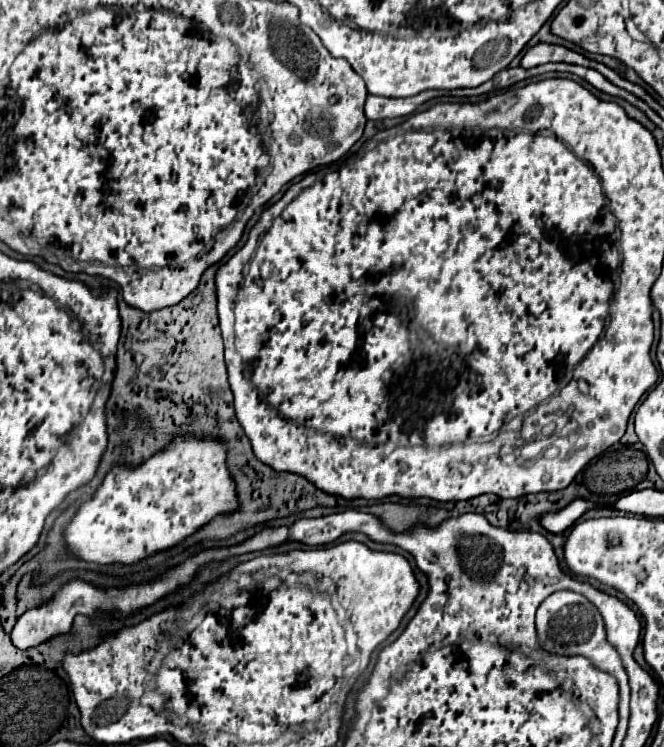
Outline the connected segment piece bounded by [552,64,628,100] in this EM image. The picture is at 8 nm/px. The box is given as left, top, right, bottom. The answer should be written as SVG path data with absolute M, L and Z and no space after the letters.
M554 64L552 66L554 72L570 72L570 74L576 74L580 76L582 80L586 80L590 86L594 86L596 90L608 94L608 96L618 96L618 98L624 98L628 96L628 92L622 92L622 88L614 88L614 84L610 84L600 72L594 72L590 68L582 68L582 66L572 66L572 64Z

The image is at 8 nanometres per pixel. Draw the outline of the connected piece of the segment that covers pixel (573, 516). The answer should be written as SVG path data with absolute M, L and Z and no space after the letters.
M576 498L574 502L570 502L566 508L558 510L558 512L546 512L540 516L540 524L542 528L546 528L548 532L560 534L564 530L568 530L580 516L584 516L588 510L598 508L598 502L590 502L584 498Z

